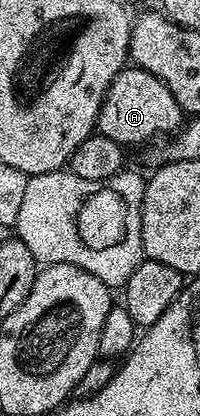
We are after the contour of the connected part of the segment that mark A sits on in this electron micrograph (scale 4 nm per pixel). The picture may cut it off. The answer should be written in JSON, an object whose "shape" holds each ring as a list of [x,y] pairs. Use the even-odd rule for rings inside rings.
{"shape":[[[127,65],[114,78],[108,93],[102,102],[96,124],[97,134],[111,138],[125,149],[138,147],[141,143],[150,143],[153,139],[161,140],[179,130],[184,123],[182,106],[172,95],[172,89],[143,67]]]}

